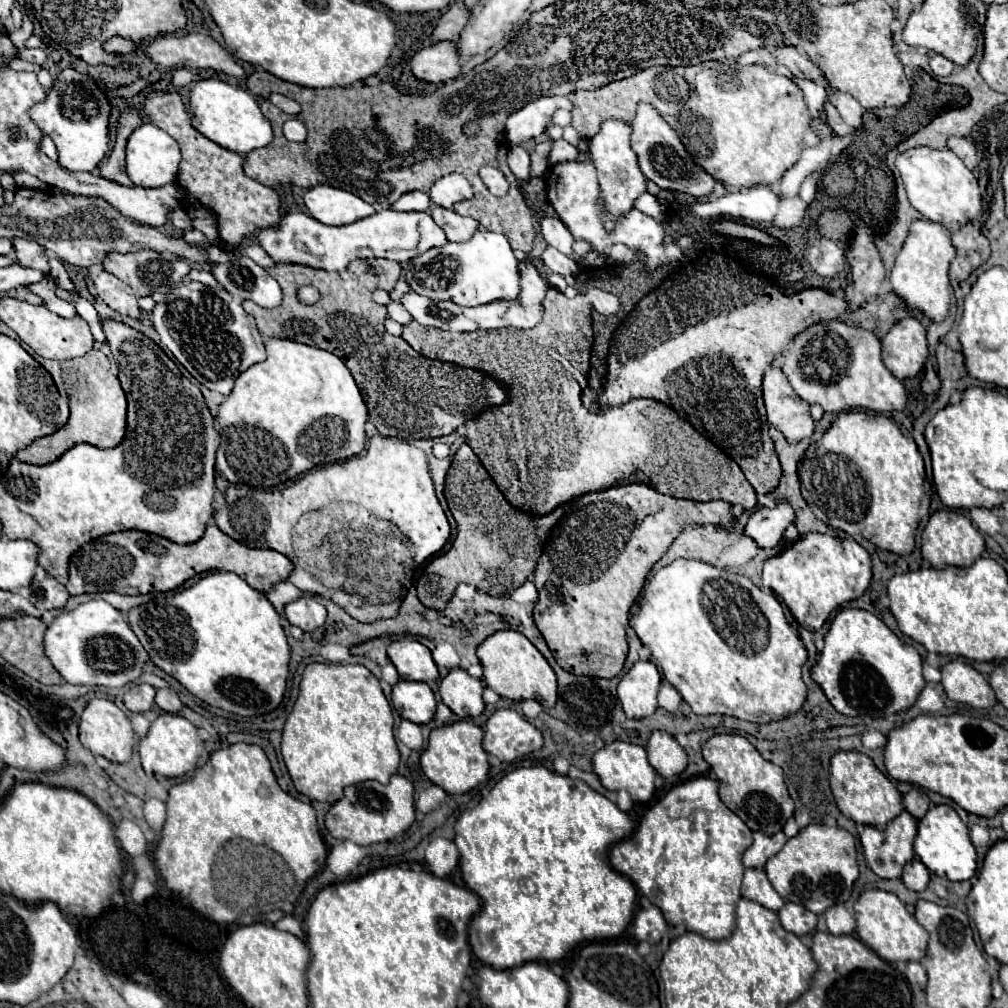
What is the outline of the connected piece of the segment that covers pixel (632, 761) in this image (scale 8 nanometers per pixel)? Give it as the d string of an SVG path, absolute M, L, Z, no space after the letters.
M616 740L616 742L604 746L602 750L598 750L592 758L592 764L594 764L594 772L600 776L600 782L608 790L628 790L628 794L632 796L634 802L648 802L652 798L656 770L650 766L644 746Z

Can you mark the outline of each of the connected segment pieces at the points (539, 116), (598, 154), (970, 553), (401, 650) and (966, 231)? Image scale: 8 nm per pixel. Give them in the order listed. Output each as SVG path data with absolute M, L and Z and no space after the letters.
M544 96L538 100L532 100L522 110L508 116L506 122L506 138L512 146L518 146L526 140L534 140L544 134L548 128L550 116L558 110L572 110L574 104L566 96Z
M606 120L600 132L590 140L590 152L594 158L594 166L598 170L600 198L602 198L602 222L606 230L614 230L618 218L632 210L634 200L646 192L646 178L640 172L636 152L630 148L630 132L632 128L618 120Z
M938 510L930 516L922 532L922 556L934 568L942 566L972 566L984 552L984 536L974 524L956 510Z
M396 640L388 646L388 656L402 680L430 682L438 678L438 668L430 650L418 640Z
M974 222L964 224L958 232L950 234L952 246L956 248L956 256L950 262L950 276L958 282L966 280L972 270L976 270L990 256L990 242L980 232L980 226Z

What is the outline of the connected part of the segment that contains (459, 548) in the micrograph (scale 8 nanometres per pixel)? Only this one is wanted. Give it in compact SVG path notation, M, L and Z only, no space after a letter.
M462 444L452 460L446 476L444 496L456 520L458 534L452 548L424 568L426 582L418 584L420 602L434 610L444 610L454 590L462 582L472 584L490 596L510 594L522 586L536 570L536 562L542 554L544 534L548 534L550 526L554 526L572 504L562 504L546 516L530 516L510 506L468 444Z

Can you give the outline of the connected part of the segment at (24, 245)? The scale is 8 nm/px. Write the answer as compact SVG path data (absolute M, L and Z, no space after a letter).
M12 238L12 246L14 246L14 252L16 252L16 258L18 258L20 266L36 268L44 274L50 272L46 250L38 242L24 240L24 238Z

